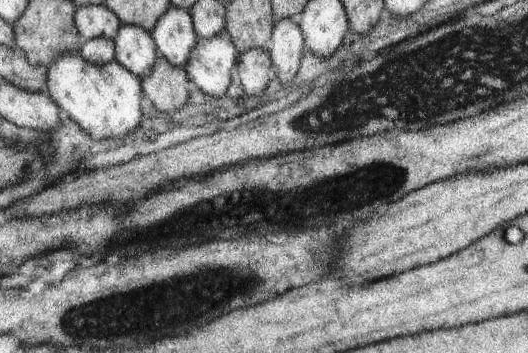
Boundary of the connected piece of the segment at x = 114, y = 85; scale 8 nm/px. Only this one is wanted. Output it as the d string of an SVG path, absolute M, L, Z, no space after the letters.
M79 51L62 53L47 67L46 89L49 97L66 115L78 123L92 141L132 136L142 119L142 89L139 77L130 73L116 59L102 65L92 65L80 57Z

